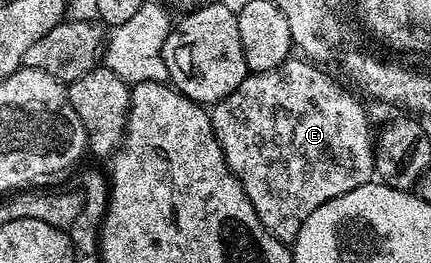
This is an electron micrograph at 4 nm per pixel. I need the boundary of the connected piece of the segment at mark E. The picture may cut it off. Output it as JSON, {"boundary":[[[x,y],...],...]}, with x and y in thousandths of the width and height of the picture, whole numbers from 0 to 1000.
{"boundary":[[[671,221],[652,251],[643,251],[622,274],[585,274],[564,308],[550,342],[541,342],[487,414],[494,494],[503,510],[503,540],[522,586],[522,616],[536,635],[538,662],[555,681],[555,700],[564,715],[564,734],[578,753],[587,798],[606,829],[606,844],[617,859],[640,905],[659,920],[682,920],[694,901],[694,878],[705,844],[745,783],[754,783],[773,753],[791,753],[791,738],[810,738],[810,722],[828,722],[828,707],[863,696],[870,669],[870,555],[865,544],[865,487],[852,460],[852,426],[842,414],[842,395],[814,350],[803,350],[782,308],[768,289],[756,289],[747,274],[738,240],[712,221]]]}

